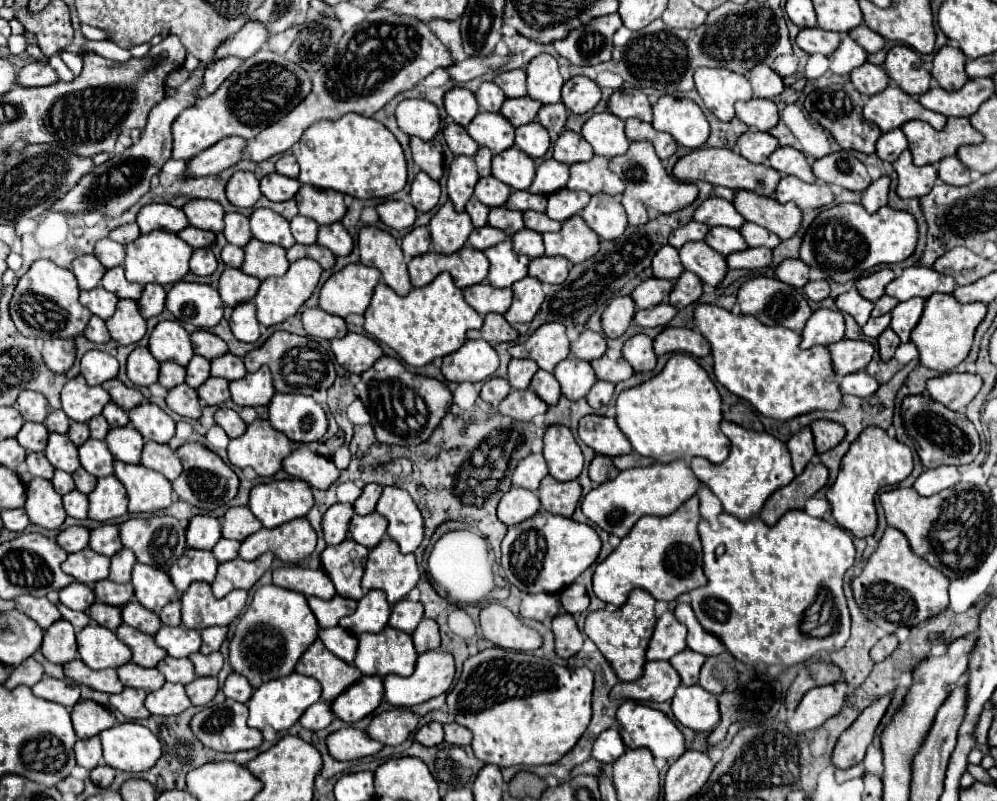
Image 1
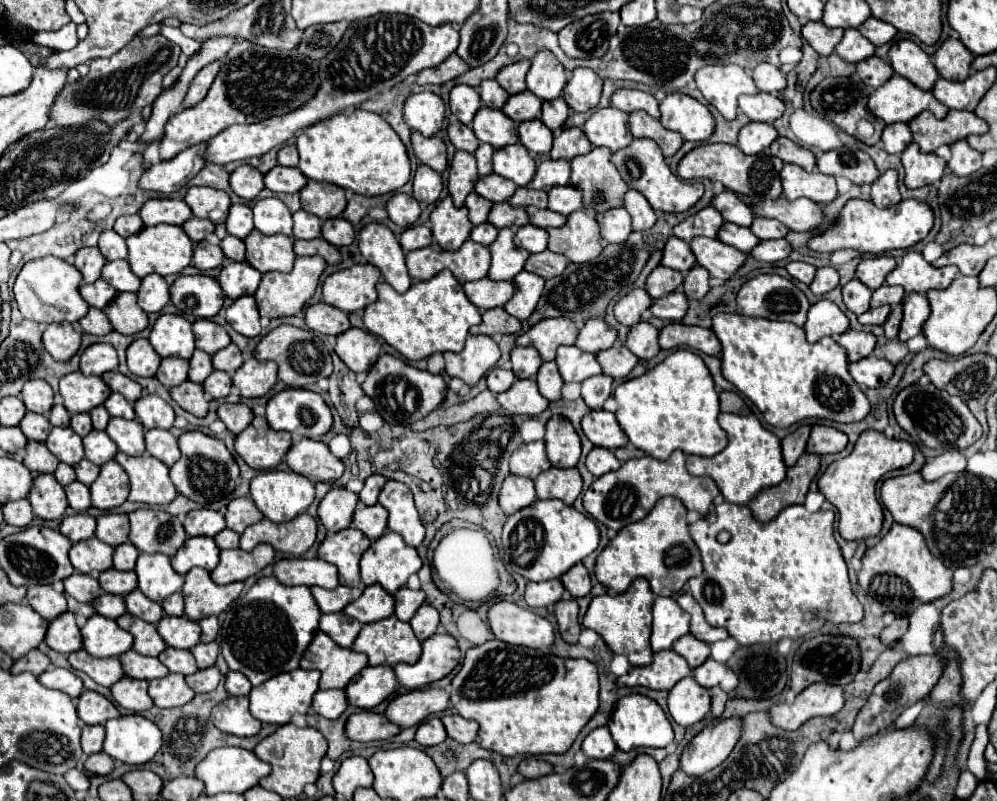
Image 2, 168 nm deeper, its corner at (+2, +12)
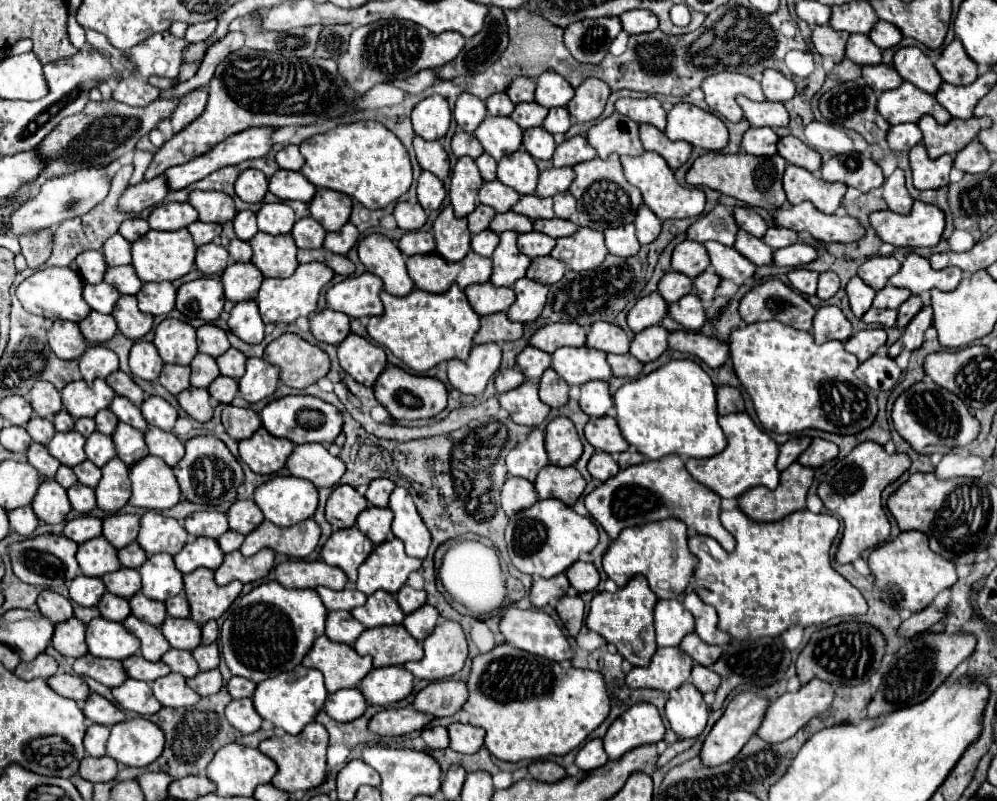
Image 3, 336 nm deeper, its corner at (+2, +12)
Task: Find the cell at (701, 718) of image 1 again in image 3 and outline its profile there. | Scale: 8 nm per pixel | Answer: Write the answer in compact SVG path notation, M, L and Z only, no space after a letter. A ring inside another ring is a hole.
M684 684L670 696L664 714L680 738L696 738L706 728L708 706L692 684Z

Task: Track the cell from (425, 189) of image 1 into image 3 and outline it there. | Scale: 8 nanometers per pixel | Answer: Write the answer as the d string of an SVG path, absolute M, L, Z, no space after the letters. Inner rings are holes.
M422 172L420 178L418 178L418 202L422 204L422 208L426 212L434 212L440 208L444 196L446 196L446 190L444 190L444 184L430 172Z

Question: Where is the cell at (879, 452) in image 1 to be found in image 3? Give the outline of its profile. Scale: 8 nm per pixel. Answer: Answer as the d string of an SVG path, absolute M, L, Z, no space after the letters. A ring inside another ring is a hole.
M876 442L858 444L846 458L834 464L826 472L824 482L818 486L818 496L826 510L844 520L844 536L838 546L836 562L850 564L862 556L864 550L876 548L890 536L890 522L882 508L882 492L888 484L896 482L910 468L910 458L906 454L886 454L886 450Z

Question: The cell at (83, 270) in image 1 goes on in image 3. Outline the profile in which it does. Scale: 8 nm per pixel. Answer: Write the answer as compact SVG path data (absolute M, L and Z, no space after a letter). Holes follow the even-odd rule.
M86 250L84 254L80 254L76 258L76 266L82 280L88 284L102 282L104 272L106 272L106 262L104 262L102 252L94 252L94 250Z

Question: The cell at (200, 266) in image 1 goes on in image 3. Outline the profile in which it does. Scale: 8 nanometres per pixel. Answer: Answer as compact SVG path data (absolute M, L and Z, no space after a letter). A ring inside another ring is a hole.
M204 244L196 252L196 268L204 274L222 272L228 264L228 250L218 244Z

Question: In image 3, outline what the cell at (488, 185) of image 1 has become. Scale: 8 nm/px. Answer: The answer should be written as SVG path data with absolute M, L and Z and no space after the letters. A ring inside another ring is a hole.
M494 180L494 182L482 184L478 200L480 200L480 204L494 208L496 212L508 212L520 200L520 194L508 190L508 186Z

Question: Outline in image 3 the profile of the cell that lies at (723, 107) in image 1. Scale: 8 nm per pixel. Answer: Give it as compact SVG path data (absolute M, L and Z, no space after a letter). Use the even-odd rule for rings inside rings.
M728 72L712 74L702 82L702 90L706 94L710 110L724 116L730 122L740 122L744 116L742 108L736 102L738 96L746 96L756 102L764 100L760 84L744 74L728 74Z

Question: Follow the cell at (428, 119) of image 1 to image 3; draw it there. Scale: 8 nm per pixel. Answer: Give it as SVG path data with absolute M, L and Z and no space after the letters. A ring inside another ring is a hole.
M438 94L424 98L412 110L414 132L424 140L444 138L450 128L450 120L452 120L452 114L450 114L448 102Z

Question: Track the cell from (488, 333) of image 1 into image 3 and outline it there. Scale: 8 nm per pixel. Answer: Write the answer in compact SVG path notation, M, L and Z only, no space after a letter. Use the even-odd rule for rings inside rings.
M496 312L482 318L482 326L478 334L474 336L474 344L486 344L486 342L514 342L522 336L524 326L508 320L504 312Z

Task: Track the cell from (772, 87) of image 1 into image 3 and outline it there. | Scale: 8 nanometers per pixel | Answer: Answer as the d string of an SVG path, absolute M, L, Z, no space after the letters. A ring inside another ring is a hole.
M766 70L762 78L762 90L770 102L788 102L794 98L794 82L784 78L778 70Z

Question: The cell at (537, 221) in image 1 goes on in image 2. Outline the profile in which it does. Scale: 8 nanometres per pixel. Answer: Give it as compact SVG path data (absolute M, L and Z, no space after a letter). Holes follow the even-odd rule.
M528 206L526 212L530 216L530 224L540 226L540 228L558 228L558 226L564 226L566 222L566 216L552 210L540 210L536 206Z

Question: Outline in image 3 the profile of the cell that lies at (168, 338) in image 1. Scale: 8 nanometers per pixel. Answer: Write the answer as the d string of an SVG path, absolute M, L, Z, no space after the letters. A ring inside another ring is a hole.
M166 318L156 328L154 346L166 364L190 364L198 354L196 330L188 322Z

